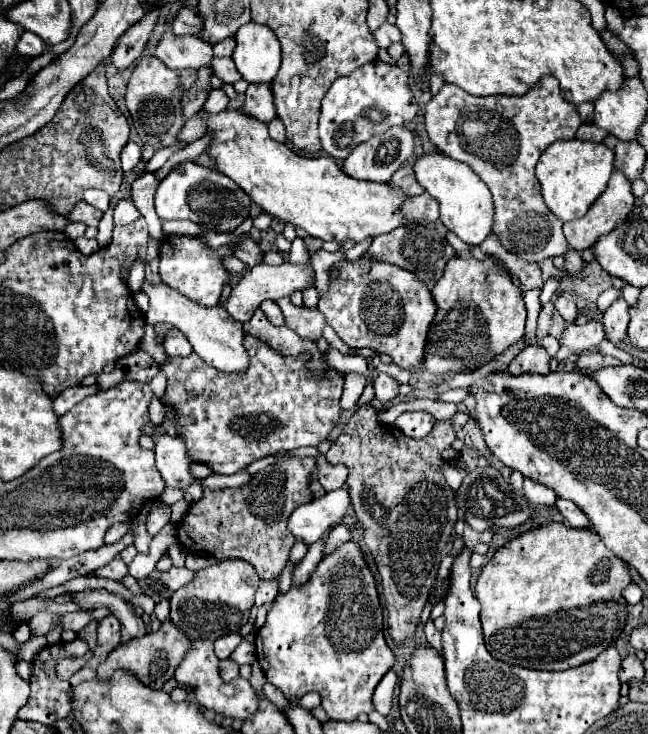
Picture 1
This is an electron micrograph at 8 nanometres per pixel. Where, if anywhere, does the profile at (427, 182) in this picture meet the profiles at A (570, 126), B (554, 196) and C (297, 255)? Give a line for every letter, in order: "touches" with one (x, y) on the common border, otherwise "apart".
A: touches (479, 178)
B: apart
C: apart

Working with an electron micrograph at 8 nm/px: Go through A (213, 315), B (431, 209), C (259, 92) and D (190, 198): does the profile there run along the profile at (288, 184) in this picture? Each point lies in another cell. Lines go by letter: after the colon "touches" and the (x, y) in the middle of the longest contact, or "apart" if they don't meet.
A: apart
B: touches (403, 212)
C: touches (257, 119)
D: touches (235, 182)

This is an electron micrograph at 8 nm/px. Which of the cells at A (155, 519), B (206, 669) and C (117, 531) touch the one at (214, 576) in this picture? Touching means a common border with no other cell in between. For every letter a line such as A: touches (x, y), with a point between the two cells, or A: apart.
A: apart
B: touches (202, 639)
C: apart

